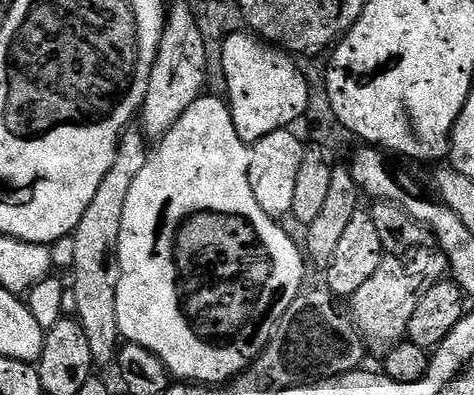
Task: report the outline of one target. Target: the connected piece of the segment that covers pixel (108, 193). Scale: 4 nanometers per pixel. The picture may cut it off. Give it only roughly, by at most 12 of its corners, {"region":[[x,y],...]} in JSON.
{"region":[[121,137],[110,172],[70,237],[70,298],[92,361],[118,349],[108,262],[120,209],[144,167],[141,138]]}

